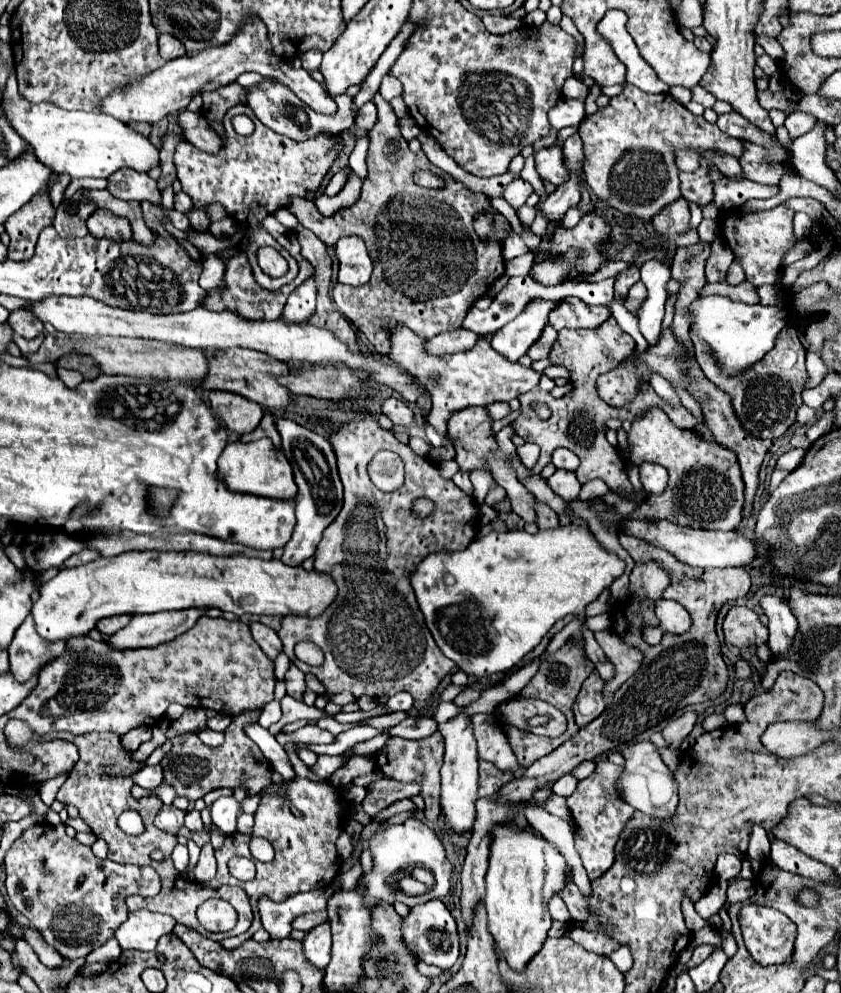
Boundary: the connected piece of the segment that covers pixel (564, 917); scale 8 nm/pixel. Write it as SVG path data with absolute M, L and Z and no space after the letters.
M551 897L551 901L549 901L549 913L551 913L551 917L553 919L557 919L557 921L565 921L565 923L571 923L571 917L569 917L569 909L567 909L567 905L563 903L563 899L561 897Z

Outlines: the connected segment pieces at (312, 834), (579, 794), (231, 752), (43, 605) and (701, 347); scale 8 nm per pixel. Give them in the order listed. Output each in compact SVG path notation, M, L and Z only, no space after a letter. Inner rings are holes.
M293 779L287 785L287 801L291 803L291 807L275 795L265 795L255 811L255 825L253 825L253 833L251 835L243 835L243 833L233 833L225 837L225 843L219 851L215 851L217 857L217 877L211 881L211 885L217 883L227 883L227 885L239 885L247 891L249 899L251 899L251 907L253 910L253 922L249 931L245 931L243 935L237 937L229 937L223 941L223 947L227 949L235 949L239 947L243 941L251 939L253 933L261 927L261 917L259 917L259 899L265 895L277 903L289 899L291 895L297 895L301 891L313 891L313 889L325 889L331 885L331 881L335 879L335 875L339 873L339 857L337 857L337 849L335 849L335 841L339 837L339 833L343 831L343 821L341 821L341 813L337 807L337 793L335 789L323 781L323 783L313 783L309 779ZM251 837L263 837L267 839L273 849L275 849L275 859L269 863L261 863L257 861L251 851L249 851L249 841ZM241 855L251 859L257 865L257 877L253 881L237 881L231 873L229 873L229 859Z
M597 761L597 769L577 785L577 791L567 797L567 807L575 821L575 849L583 861L583 867L589 879L597 879L607 873L615 861L615 845L625 825L631 821L635 813L629 803L625 803L617 791L619 777L623 775L623 767L611 761Z
M263 707L241 711L239 715L235 715L231 725L225 731L225 743L215 749L203 745L195 733L177 735L177 739L173 741L171 753L165 755L161 761L163 771L165 771L165 781L169 781L175 787L177 795L185 795L189 801L197 801L205 793L219 787L229 787L229 789L247 787L249 797L257 795L263 787L271 783L271 773L267 773L271 771L271 765L263 757L257 743L253 743L243 729L245 725L255 725L259 721L261 711Z
M127 551L115 557L99 557L81 567L61 569L51 581L41 589L41 597L33 603L31 617L35 621L35 631L45 641L69 641L73 637L85 637L95 629L97 621L113 615L137 615L137 613L157 613L169 609L189 609L189 607L219 607L221 611L231 611L235 615L255 613L255 615L303 615L319 617L337 599L337 583L333 577L321 571L307 571L301 565L291 567L279 559L251 559L251 557L213 557L195 551Z
M791 325L783 329L779 339L775 341L775 347L761 361L757 361L739 375L727 375L725 371L721 371L717 357L713 357L708 345L699 339L693 327L689 334L695 347L696 360L705 377L731 397L733 411L741 421L743 429L759 439L777 439L785 435L787 429L795 423L797 409L803 405L801 393L805 391L809 379L809 373L805 369L805 347L799 341L797 329Z

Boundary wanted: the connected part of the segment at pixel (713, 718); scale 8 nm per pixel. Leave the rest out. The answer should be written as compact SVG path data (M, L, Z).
M713 713L713 715L709 715L709 717L705 717L705 719L703 719L701 727L703 727L705 731L711 731L711 729L719 729L719 727L723 727L725 723L727 723L727 721L725 721L725 717L723 717L723 715Z

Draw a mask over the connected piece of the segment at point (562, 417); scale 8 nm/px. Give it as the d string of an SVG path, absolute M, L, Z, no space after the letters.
M609 317L603 325L599 325L597 329L563 329L559 331L559 337L557 341L553 343L551 347L551 353L549 353L549 361L553 365L565 365L565 369L569 371L571 375L571 391L567 395L563 395L561 399L555 399L555 401L537 401L537 399L529 399L527 401L535 401L535 403L545 403L549 409L551 409L551 417L549 419L541 419L537 417L537 413L533 409L529 409L529 403L523 403L525 397L519 397L521 399L521 407L523 407L523 413L515 419L515 429L517 429L517 435L521 435L525 441L529 443L537 443L541 447L541 457L533 469L533 473L539 473L549 461L551 461L551 455L557 447L567 447L571 449L579 459L581 459L581 465L577 467L577 479L579 483L587 483L591 479L603 479L611 491L617 491L625 497L631 497L635 501L641 501L643 499L643 493L635 493L629 479L627 479L627 471L625 471L625 459L623 455L617 453L617 449L613 445L607 443L605 439L605 431L607 431L607 425L605 421L611 419L611 417L617 417L617 419L627 419L627 421L635 421L635 419L641 419L649 407L659 407L661 411L667 413L667 417L671 419L671 423L679 429L691 429L697 425L697 419L685 409L685 407L671 407L667 405L659 395L649 386L647 383L643 383L639 387L639 391L635 396L635 399L631 402L631 407L627 409L619 409L619 407L611 407L607 405L599 393L597 393L597 377L615 369L623 359L627 359L631 355L631 351L635 349L635 341L633 337L629 337L615 321L615 317Z

